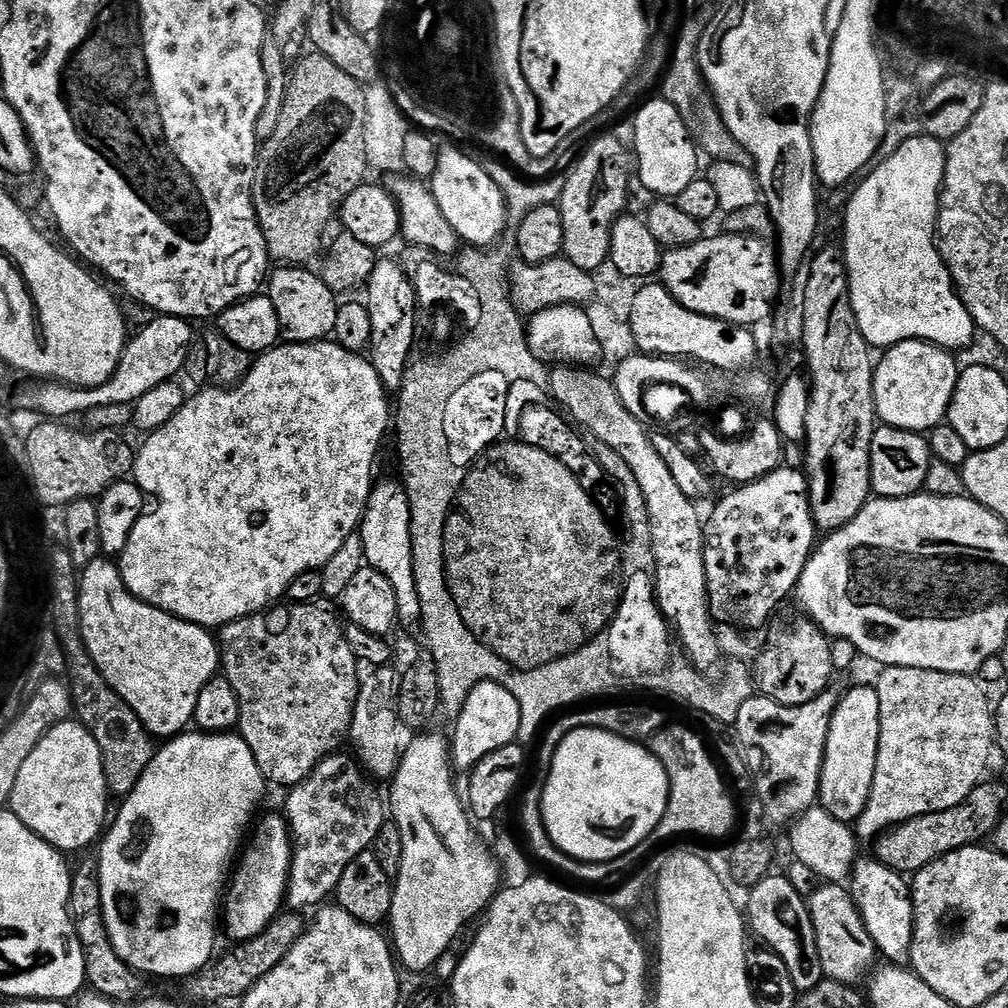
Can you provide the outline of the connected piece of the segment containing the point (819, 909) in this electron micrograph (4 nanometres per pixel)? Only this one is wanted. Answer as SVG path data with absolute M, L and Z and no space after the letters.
M825 882L819 886L821 888L813 896L807 897L807 902L818 938L822 970L829 980L849 986L859 985L859 980L863 981L869 975L870 969L877 963L875 960L878 960L874 938L868 933L857 901L852 899L851 891L847 887Z

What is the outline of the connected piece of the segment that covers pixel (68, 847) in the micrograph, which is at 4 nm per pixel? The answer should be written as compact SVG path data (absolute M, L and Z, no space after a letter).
M65 722L46 733L42 742L34 746L34 754L22 762L18 782L14 782L10 811L47 844L69 854L101 839L109 819L108 800L110 793L98 742L94 742L83 724Z

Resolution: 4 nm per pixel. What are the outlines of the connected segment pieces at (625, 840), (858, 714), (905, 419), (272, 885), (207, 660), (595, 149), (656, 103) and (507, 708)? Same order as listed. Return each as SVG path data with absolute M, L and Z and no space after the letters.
M573 727L554 754L540 809L557 850L597 864L634 850L662 822L667 805L668 775L651 747L606 730Z
M875 687L851 688L836 707L830 722L830 734L820 771L819 803L834 818L851 825L866 810L871 796L871 783L878 762L880 707Z
M907 340L901 344L887 349L884 356L875 361L872 381L874 382L874 402L876 414L881 425L910 430L927 434L938 425L945 423L948 407L952 404L956 383L960 377L961 365L956 365L956 360L947 348L940 348L937 344L928 344L924 340Z
M283 815L268 816L260 825L255 825L251 833L252 841L243 849L244 857L240 860L240 869L236 872L236 877L231 877L230 887L226 892L226 908L228 904L228 932L233 936L233 941L243 942L254 940L264 935L272 926L273 920L281 915L282 909L286 904L288 895L288 879L292 873L292 833L289 829L287 819Z
M101 558L90 562L79 573L80 625L90 658L98 670L110 682L113 690L138 714L144 727L153 737L171 738L181 735L193 723L198 706L198 694L202 686L217 675L221 667L218 640L209 629L188 620L179 620L160 607L140 600L126 586L119 567L111 559Z
M600 136L588 149L584 152L584 157L577 162L572 168L572 173L567 173L565 189L562 190L561 198L558 203L560 213L562 214L562 238L564 239L564 251L562 253L563 259L574 262L574 266L578 266L578 270L589 274L596 274L603 264L607 265L609 263L610 257L612 255L612 228L616 225L616 220L622 215L622 208L620 208L620 192L624 192L628 188L628 168L630 172L630 152L625 144L619 140L616 136Z
M663 98L648 100L636 112L636 121L632 124L632 144L634 149L634 168L640 171L640 184L648 192L653 192L656 198L674 198L690 186L690 182L698 179L696 172L700 168L701 153L698 151L697 141L689 126L683 121L683 116L670 102Z
M481 680L478 686L474 686L474 690L470 690L470 698L466 698L466 706L462 706L454 724L456 729L450 735L450 759L457 769L471 770L478 762L482 762L482 758L486 758L486 754L502 750L502 746L513 743L519 737L518 698L514 698L506 686Z

